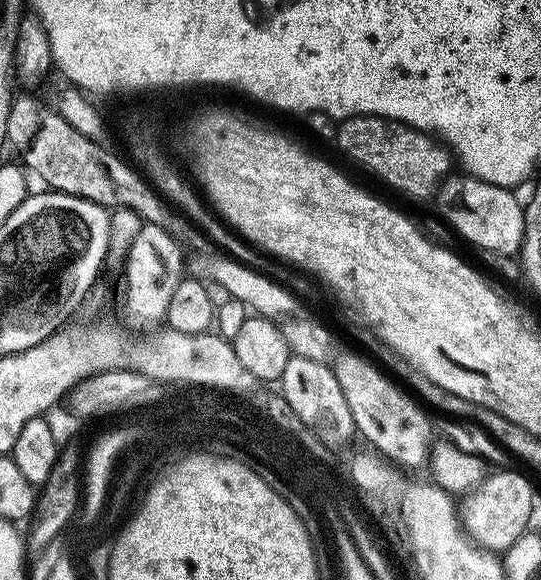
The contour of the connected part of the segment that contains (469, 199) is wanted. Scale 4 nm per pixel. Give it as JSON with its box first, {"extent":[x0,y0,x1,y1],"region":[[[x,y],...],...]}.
{"extent":[436,174,525,256],"region":[[[450,174],[441,182],[439,191],[436,193],[437,208],[441,216],[466,240],[477,248],[482,248],[485,254],[499,256],[513,256],[521,251],[521,240],[525,237],[525,209],[522,201],[513,197],[514,193],[507,188],[500,188],[494,184],[488,184],[468,174]]]}

